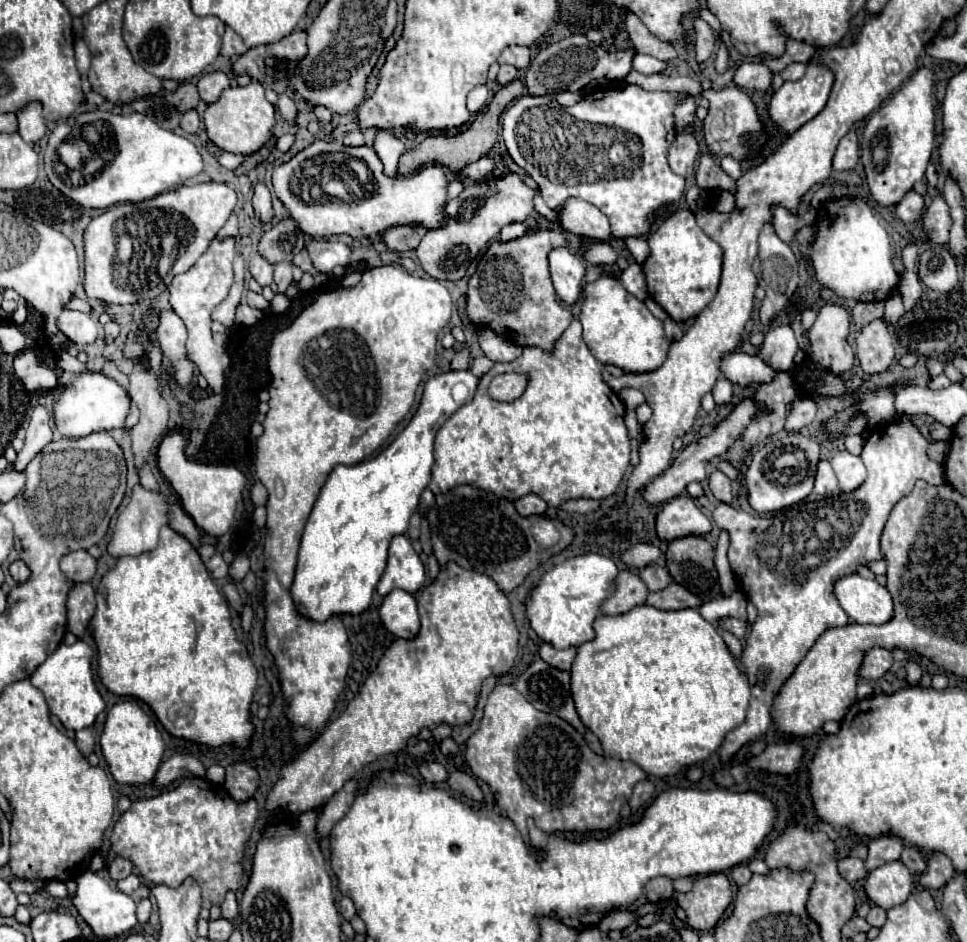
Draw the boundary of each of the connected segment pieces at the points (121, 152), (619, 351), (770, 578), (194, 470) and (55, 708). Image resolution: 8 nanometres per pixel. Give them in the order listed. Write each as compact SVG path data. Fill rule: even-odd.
M98 110L84 114L84 124L94 124L98 120L104 120L110 124L110 128L114 132L114 142L116 142L118 154L114 156L112 162L108 162L104 166L104 170L94 180L90 180L82 186L68 186L64 180L60 180L60 176L54 170L54 154L58 150L60 142L64 142L72 134L72 128L68 126L68 122L62 122L52 130L50 140L48 140L48 148L44 154L44 168L46 168L48 180L62 194L72 198L80 206L106 210L106 208L120 204L120 202L150 200L150 198L162 194L164 190L172 190L176 184L196 176L202 170L202 158L200 158L196 146L188 138L160 128L156 122L152 122L144 114L116 116L110 112L98 112Z
M602 274L596 282L584 286L584 304L582 304L582 314L580 322L584 326L584 342L590 348L592 356L598 358L602 364L614 364L622 368L624 372L650 372L658 368L666 360L666 352L670 348L670 340L664 334L664 326L658 318L652 316L652 312L646 308L642 300L626 292L622 282L610 274Z
M898 420L880 426L872 432L872 436L866 440L866 446L860 454L862 462L866 464L868 476L866 482L852 490L852 492L834 492L822 500L816 502L802 502L792 508L782 510L776 518L756 518L752 514L746 514L738 508L732 508L728 504L720 504L714 510L714 522L720 530L726 530L730 534L730 548L728 548L728 560L730 568L736 576L736 580L746 590L750 602L758 610L756 622L750 626L750 634L746 638L746 648L740 660L742 672L746 674L752 690L750 706L746 712L746 720L734 728L724 744L720 746L720 762L728 764L730 758L754 738L760 738L768 732L772 726L772 704L774 696L782 688L782 684L794 674L800 660L806 656L806 652L812 648L816 638L824 634L828 628L834 626L846 626L848 616L836 602L832 594L834 580L840 580L842 576L854 574L858 566L864 566L872 560L880 560L880 534L886 524L886 518L894 504L912 492L916 480L926 480L928 484L942 484L944 482L944 468L928 458L928 436L912 422L912 420Z
M172 430L170 434L166 434L158 448L158 466L166 476L166 480L172 484L172 488L176 490L182 510L194 520L194 524L204 534L222 536L228 532L232 524L236 502L242 496L246 478L234 466L210 466L210 464L192 462L184 456L186 444L188 444L188 436L182 430Z
M78 640L72 646L62 644L30 676L30 682L38 690L42 690L42 694L48 702L50 714L58 716L58 720L64 724L64 728L74 730L74 732L82 730L82 728L90 728L96 722L98 714L104 712L104 700L98 694L94 678L92 678L90 658L92 658L92 648L86 642Z

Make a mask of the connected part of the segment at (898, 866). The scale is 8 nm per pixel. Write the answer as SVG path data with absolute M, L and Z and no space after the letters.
M900 860L886 862L886 866L872 870L866 878L866 884L864 884L868 898L884 910L906 902L912 888L914 888L912 874L904 866L904 862L900 862Z

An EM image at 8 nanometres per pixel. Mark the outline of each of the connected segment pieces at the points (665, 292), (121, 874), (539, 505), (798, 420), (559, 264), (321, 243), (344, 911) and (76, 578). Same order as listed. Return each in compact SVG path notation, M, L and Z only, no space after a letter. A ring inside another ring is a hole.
M678 208L648 234L650 256L644 262L648 294L654 298L674 322L696 318L712 300L722 276L722 248L698 226L696 216L688 208Z
M116 856L116 858L108 864L108 872L110 872L110 878L112 878L114 882L118 882L118 880L126 878L126 876L132 872L132 862Z
M528 494L528 496L522 496L522 498L518 498L516 502L514 502L514 506L516 506L516 510L518 510L518 514L520 516L532 516L532 514L544 514L546 512L546 502L540 498L540 496L536 496L536 494Z
M800 396L800 398L794 400L794 408L792 408L792 414L786 420L784 430L786 432L798 432L804 426L808 426L814 420L814 416L816 416L816 404L812 402L812 398Z
M556 248L548 254L550 274L556 288L556 294L566 302L576 302L580 294L580 284L584 278L584 264L578 256L574 256L568 248Z
M314 238L310 244L306 244L306 250L308 250L316 270L322 274L330 272L334 266L346 266L350 260L350 248L342 242Z
M344 896L339 904L339 912L343 919L350 921L356 915L356 909L352 900Z
M70 552L60 560L62 572L72 580L72 582L90 582L96 574L96 560L86 552Z

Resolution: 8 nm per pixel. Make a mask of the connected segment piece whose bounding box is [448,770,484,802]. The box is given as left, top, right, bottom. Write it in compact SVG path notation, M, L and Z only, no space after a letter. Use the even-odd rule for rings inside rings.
M462 770L450 772L450 776L448 776L448 786L450 786L452 790L456 790L458 794L470 798L470 800L482 802L482 798L484 798L480 786L476 784L476 780L474 780L472 776L468 776L466 772L462 772Z

